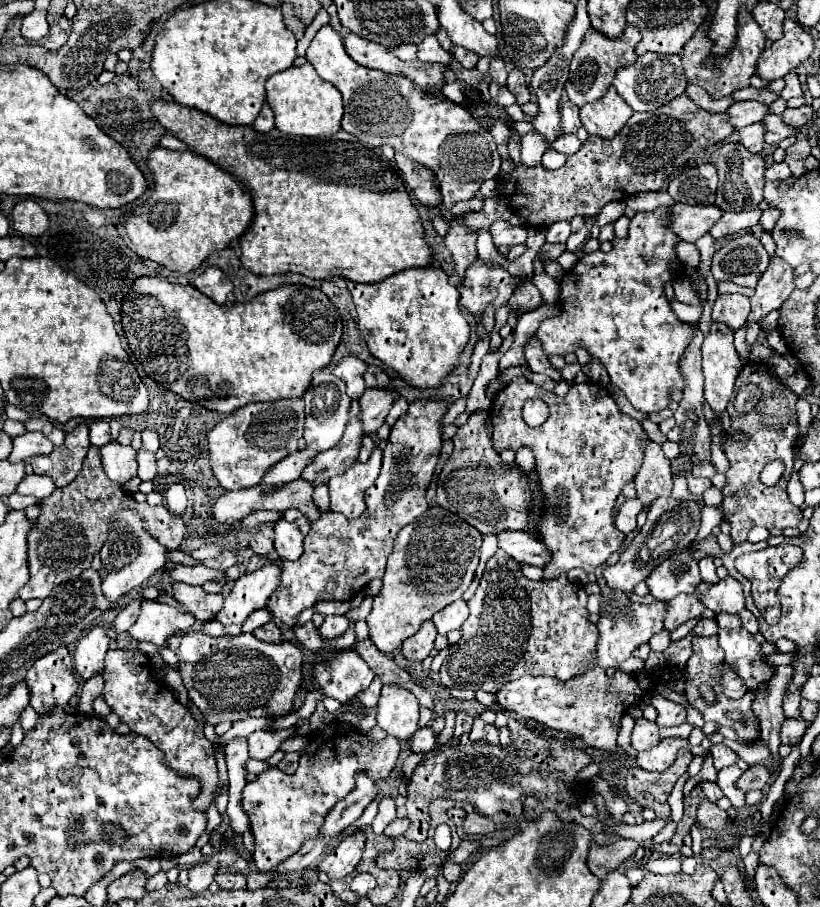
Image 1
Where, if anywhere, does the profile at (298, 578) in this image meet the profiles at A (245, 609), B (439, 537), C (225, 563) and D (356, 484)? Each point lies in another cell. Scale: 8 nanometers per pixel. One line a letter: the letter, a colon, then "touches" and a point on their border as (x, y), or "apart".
A: touches (277, 585)
B: touches (395, 540)
C: apart
D: touches (365, 494)

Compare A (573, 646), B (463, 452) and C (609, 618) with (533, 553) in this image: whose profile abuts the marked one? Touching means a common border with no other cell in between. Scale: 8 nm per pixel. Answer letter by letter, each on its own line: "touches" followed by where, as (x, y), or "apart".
A: touches (509, 555)
B: touches (511, 530)
C: apart

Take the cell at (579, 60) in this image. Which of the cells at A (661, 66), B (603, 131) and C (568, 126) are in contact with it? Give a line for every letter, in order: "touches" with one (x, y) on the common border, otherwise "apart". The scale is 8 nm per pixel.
A: touches (621, 67)
B: touches (596, 100)
C: touches (573, 103)

